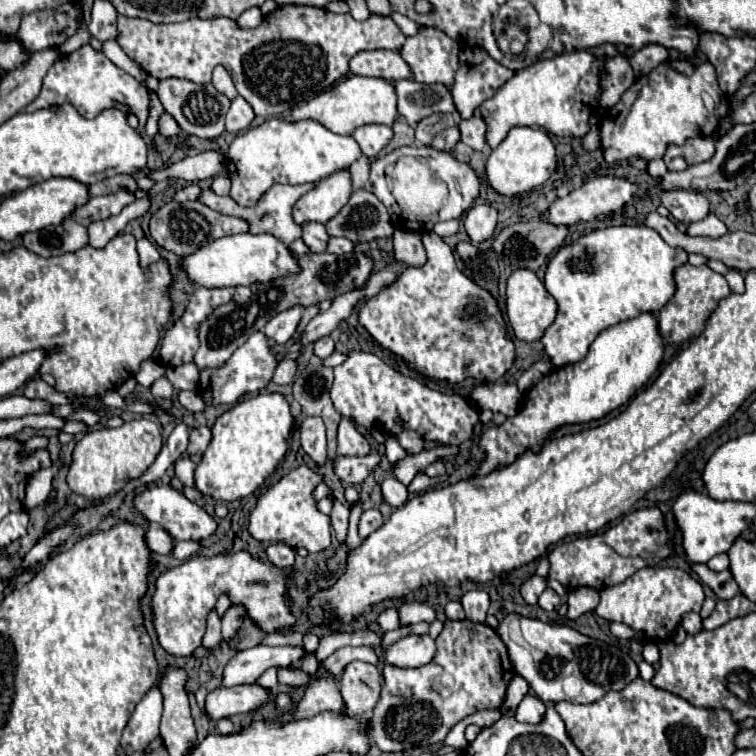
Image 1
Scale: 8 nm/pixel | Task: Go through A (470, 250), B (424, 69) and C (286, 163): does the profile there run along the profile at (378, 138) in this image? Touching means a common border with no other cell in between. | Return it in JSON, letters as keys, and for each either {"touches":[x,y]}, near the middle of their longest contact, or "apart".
{"A":"apart","B":"apart","C":{"touches":[359,145]}}

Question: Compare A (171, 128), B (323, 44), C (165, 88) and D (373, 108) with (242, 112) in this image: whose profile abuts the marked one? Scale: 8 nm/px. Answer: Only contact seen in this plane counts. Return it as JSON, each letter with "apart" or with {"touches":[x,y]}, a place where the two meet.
{"A":"apart","B":{"touches":[247,103]},"C":{"touches":[225,115]},"D":"apart"}

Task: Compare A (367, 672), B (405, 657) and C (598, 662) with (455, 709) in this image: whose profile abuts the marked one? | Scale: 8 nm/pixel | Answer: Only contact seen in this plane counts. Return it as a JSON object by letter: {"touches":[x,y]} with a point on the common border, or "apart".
{"A":{"touches":[380,693]},"B":{"touches":[420,665]},"C":{"touches":[506,650]}}

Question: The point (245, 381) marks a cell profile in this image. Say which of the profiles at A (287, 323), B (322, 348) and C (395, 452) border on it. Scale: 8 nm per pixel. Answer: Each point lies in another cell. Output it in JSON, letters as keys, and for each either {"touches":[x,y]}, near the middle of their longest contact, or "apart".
{"A":{"touches":[266,336]},"B":"apart","C":"apart"}

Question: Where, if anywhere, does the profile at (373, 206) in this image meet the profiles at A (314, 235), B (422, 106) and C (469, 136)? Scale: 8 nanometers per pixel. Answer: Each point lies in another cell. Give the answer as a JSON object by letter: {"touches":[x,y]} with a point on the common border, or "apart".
{"A":{"touches":[326,231]},"B":"apart","C":"apart"}

